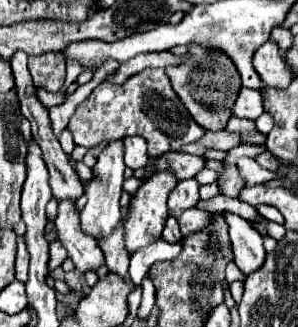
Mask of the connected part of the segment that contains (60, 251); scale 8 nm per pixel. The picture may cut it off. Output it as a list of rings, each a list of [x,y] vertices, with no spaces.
[[[52,242],[50,244],[50,262],[48,262],[48,274],[52,272],[52,270],[56,270],[58,266],[62,266],[62,262],[68,258],[68,254],[66,254],[66,248],[60,244],[60,242]]]

